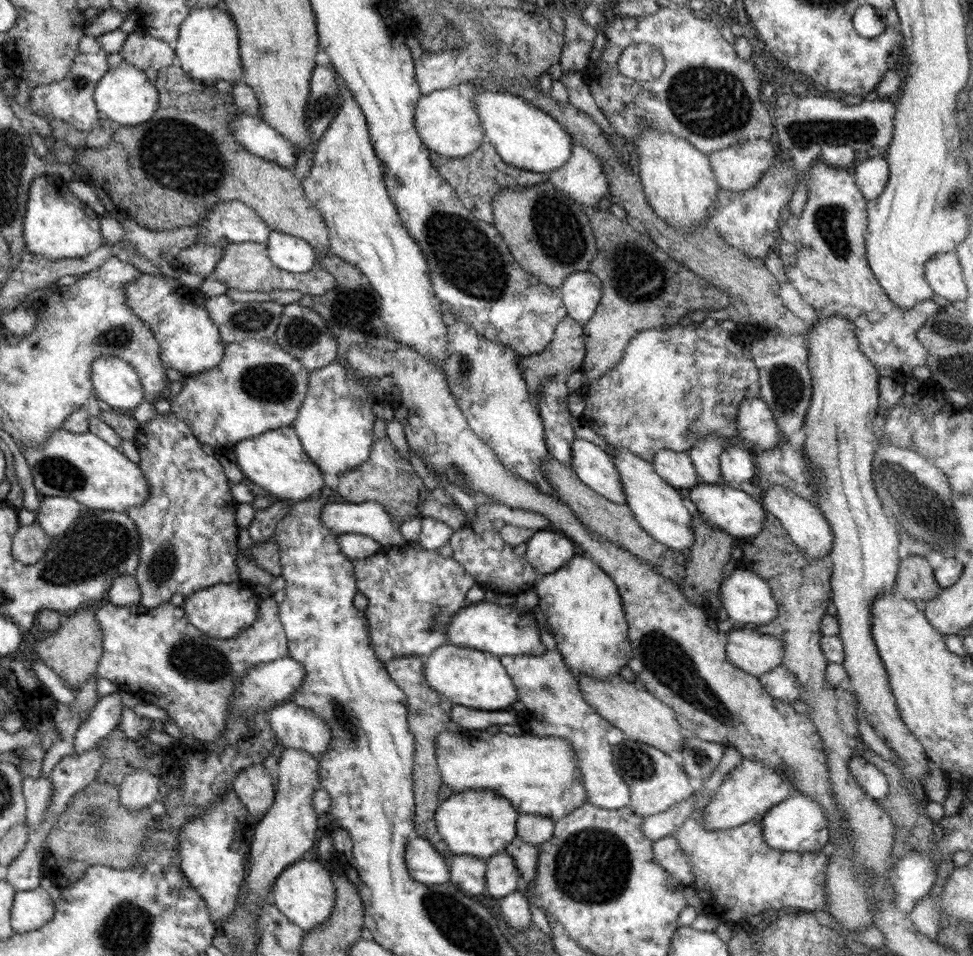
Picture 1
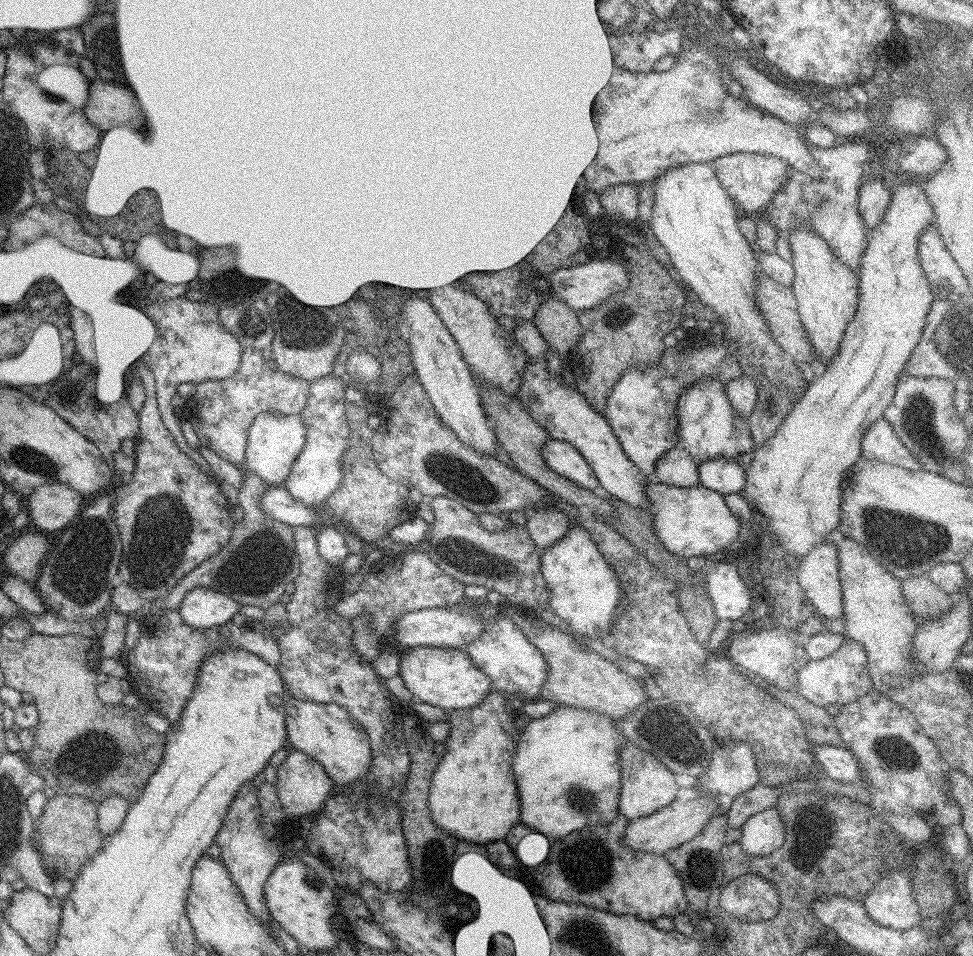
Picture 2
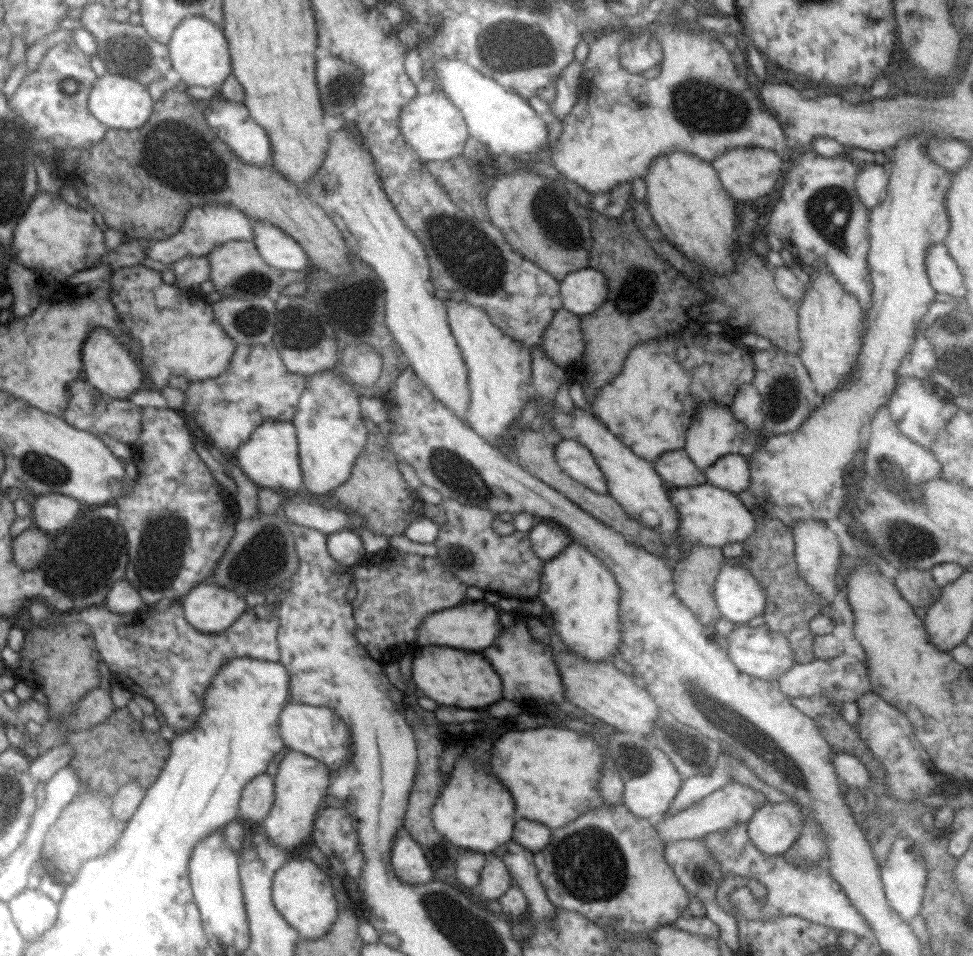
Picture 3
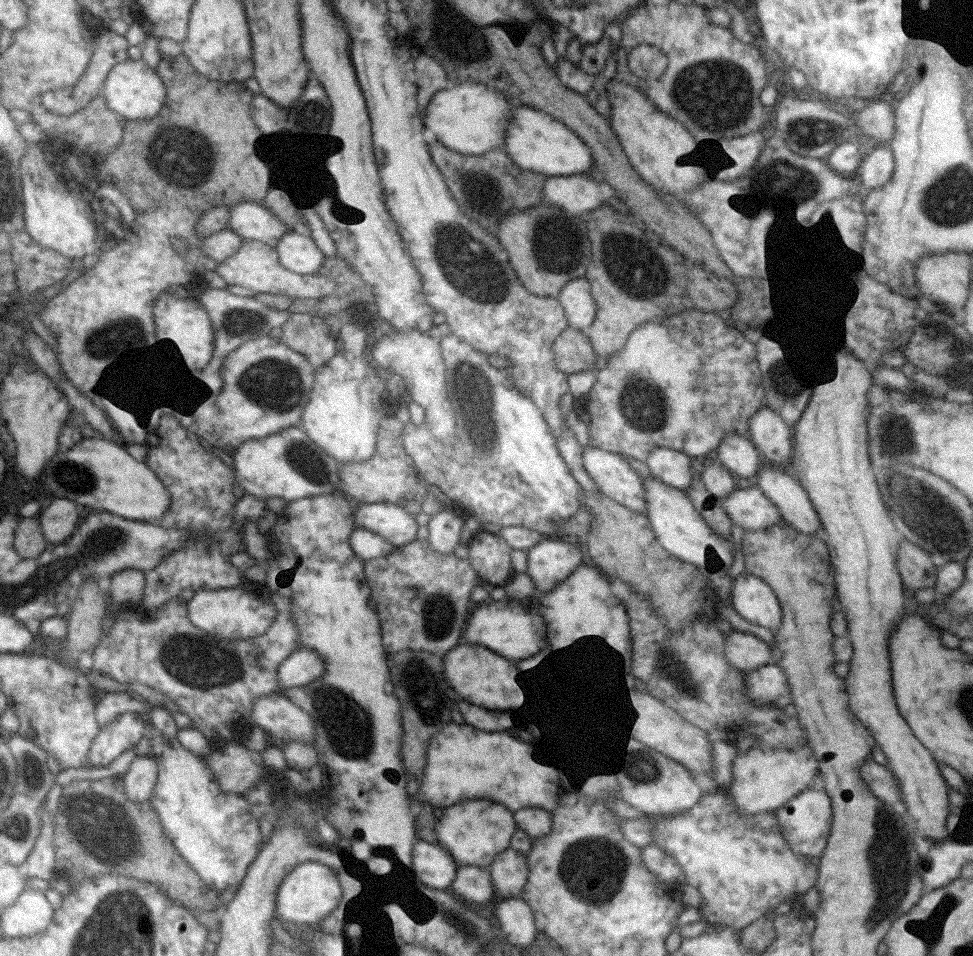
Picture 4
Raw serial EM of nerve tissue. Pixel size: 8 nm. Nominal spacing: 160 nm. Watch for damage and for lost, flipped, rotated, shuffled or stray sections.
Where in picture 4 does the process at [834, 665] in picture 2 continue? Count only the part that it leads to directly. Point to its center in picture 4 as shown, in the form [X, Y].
[768, 685]

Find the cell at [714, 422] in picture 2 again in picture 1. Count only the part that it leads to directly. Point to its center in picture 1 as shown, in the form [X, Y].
[705, 456]

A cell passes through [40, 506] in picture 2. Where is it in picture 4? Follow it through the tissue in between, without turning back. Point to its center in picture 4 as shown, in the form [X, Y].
[59, 520]

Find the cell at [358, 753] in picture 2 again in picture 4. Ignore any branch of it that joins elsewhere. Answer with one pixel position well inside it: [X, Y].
[274, 712]

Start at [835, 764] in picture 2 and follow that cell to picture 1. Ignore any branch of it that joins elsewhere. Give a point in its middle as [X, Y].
[874, 783]

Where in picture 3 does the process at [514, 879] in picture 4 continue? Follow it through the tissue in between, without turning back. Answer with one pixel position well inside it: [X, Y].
[495, 879]

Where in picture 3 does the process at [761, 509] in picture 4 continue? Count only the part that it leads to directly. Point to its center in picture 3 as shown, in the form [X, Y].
[709, 517]

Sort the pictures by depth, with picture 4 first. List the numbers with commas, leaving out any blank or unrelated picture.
4, 1, 3, 2

